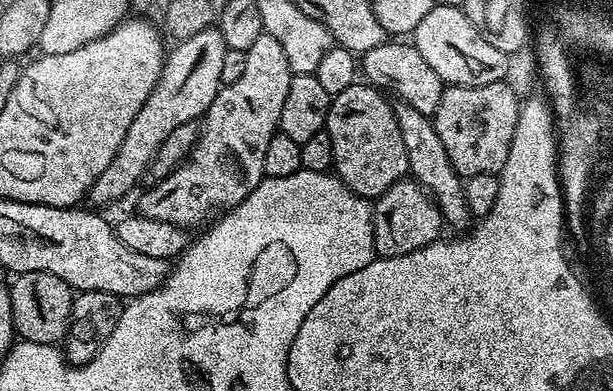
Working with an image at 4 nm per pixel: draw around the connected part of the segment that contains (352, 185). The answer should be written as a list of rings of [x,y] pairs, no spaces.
[[[355,84],[344,88],[344,92],[333,95],[330,100],[330,111],[326,114],[324,129],[332,140],[333,173],[347,188],[356,192],[361,198],[367,200],[379,198],[385,190],[392,188],[392,184],[401,182],[407,177],[410,165],[404,148],[404,140],[400,137],[400,124],[396,124],[391,99],[373,85]]]

